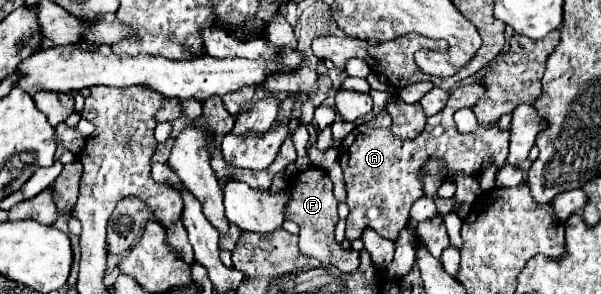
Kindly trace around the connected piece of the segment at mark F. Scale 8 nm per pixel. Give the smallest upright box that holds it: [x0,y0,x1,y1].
[285,167,359,273]

